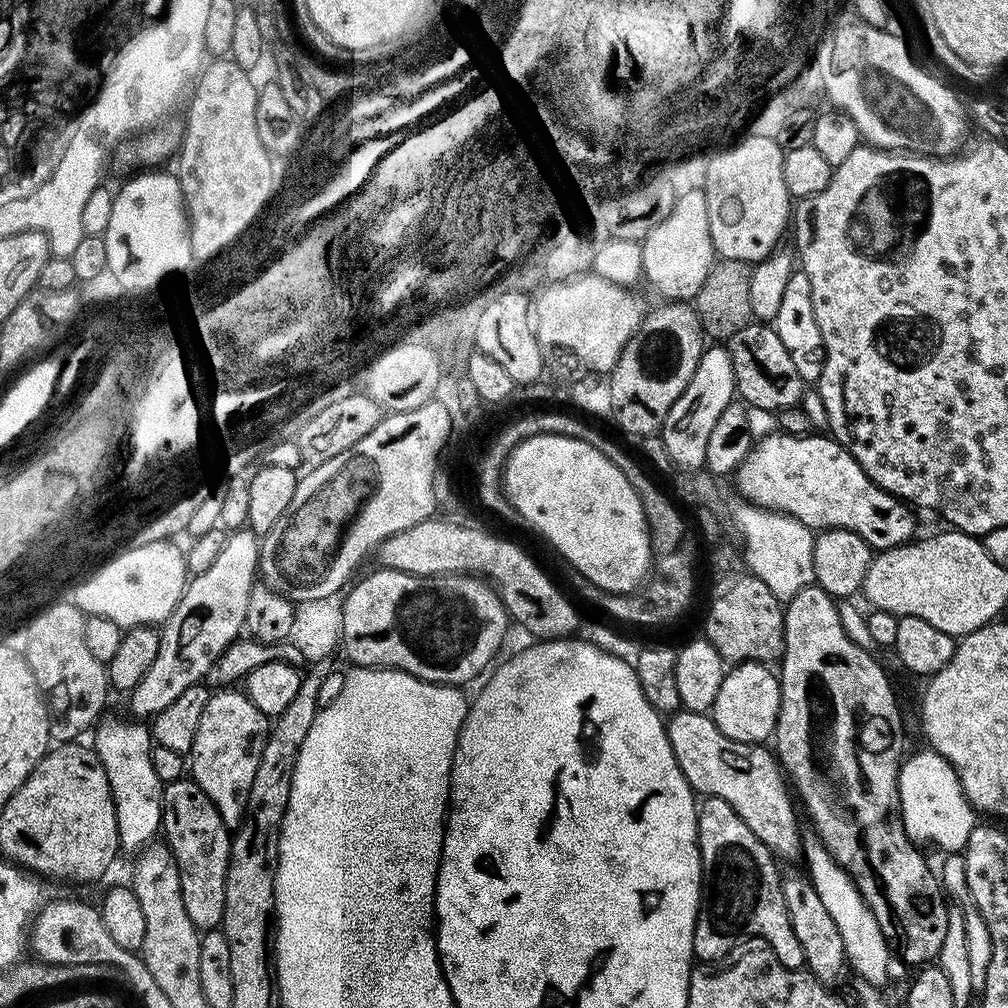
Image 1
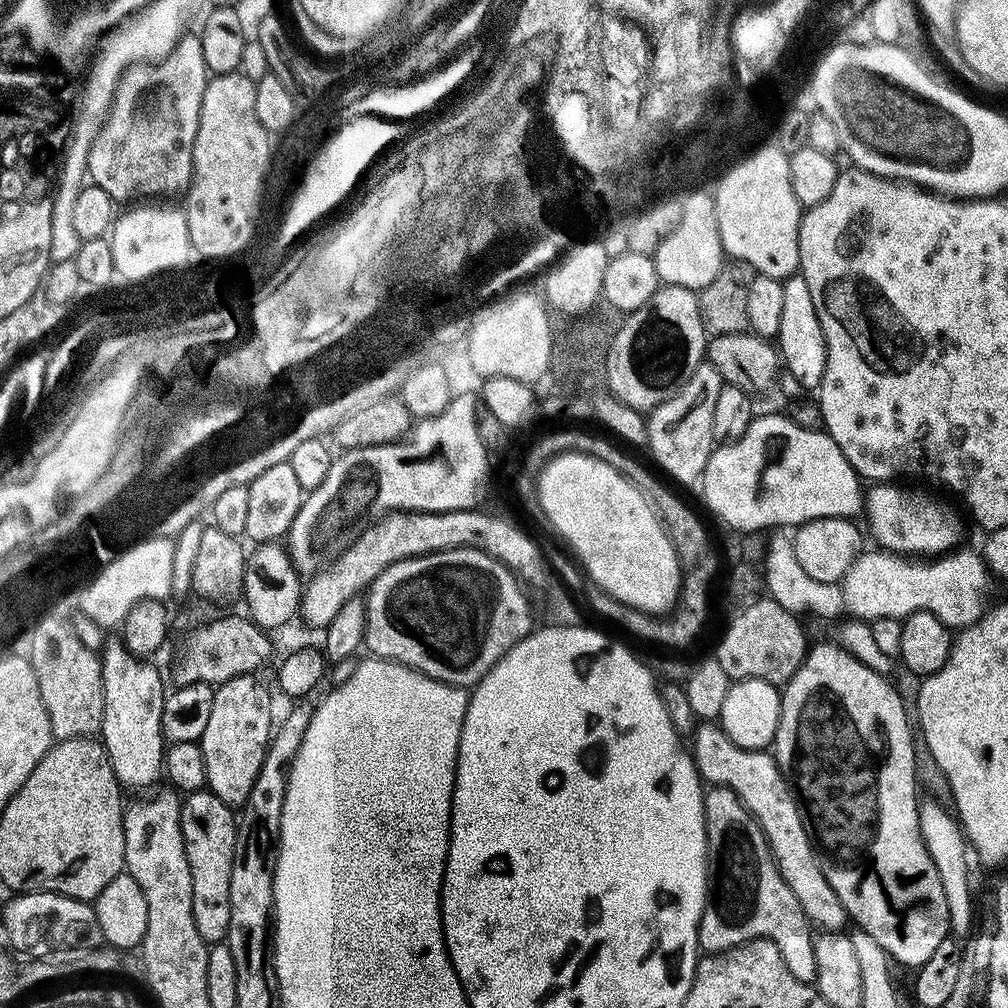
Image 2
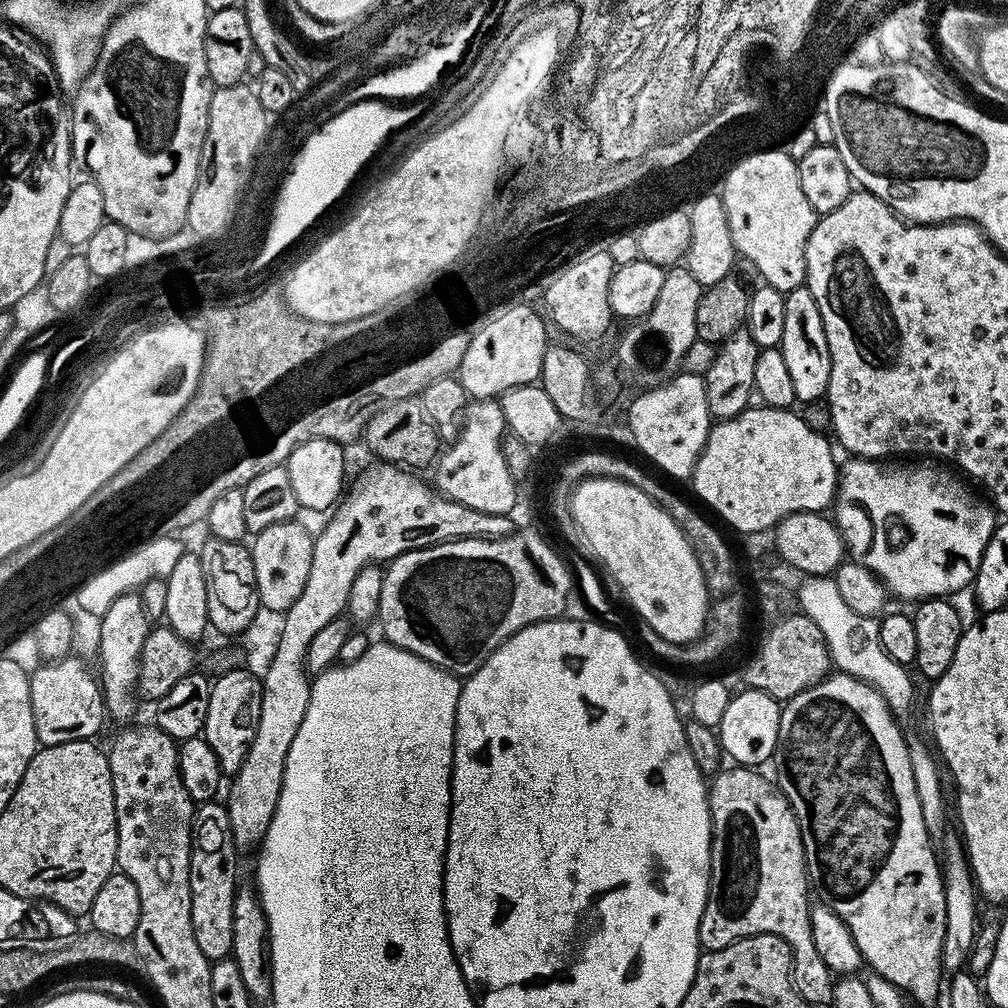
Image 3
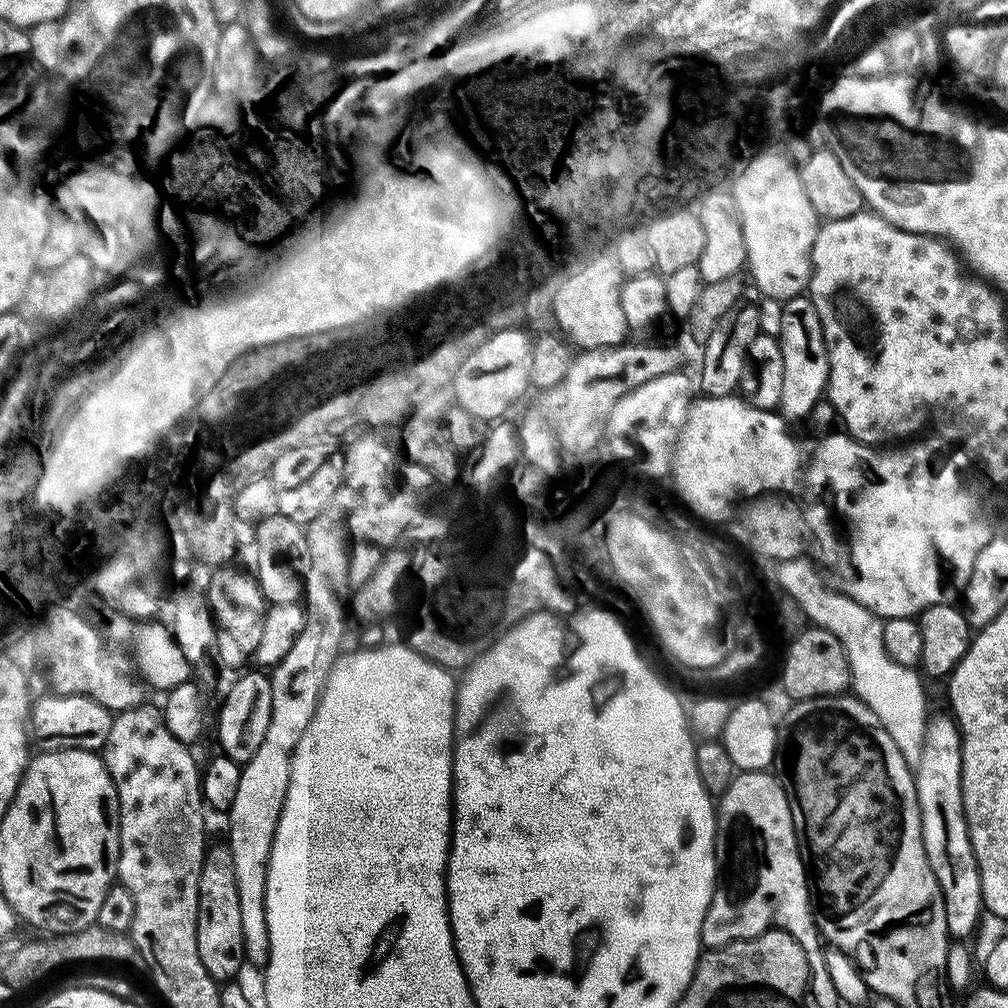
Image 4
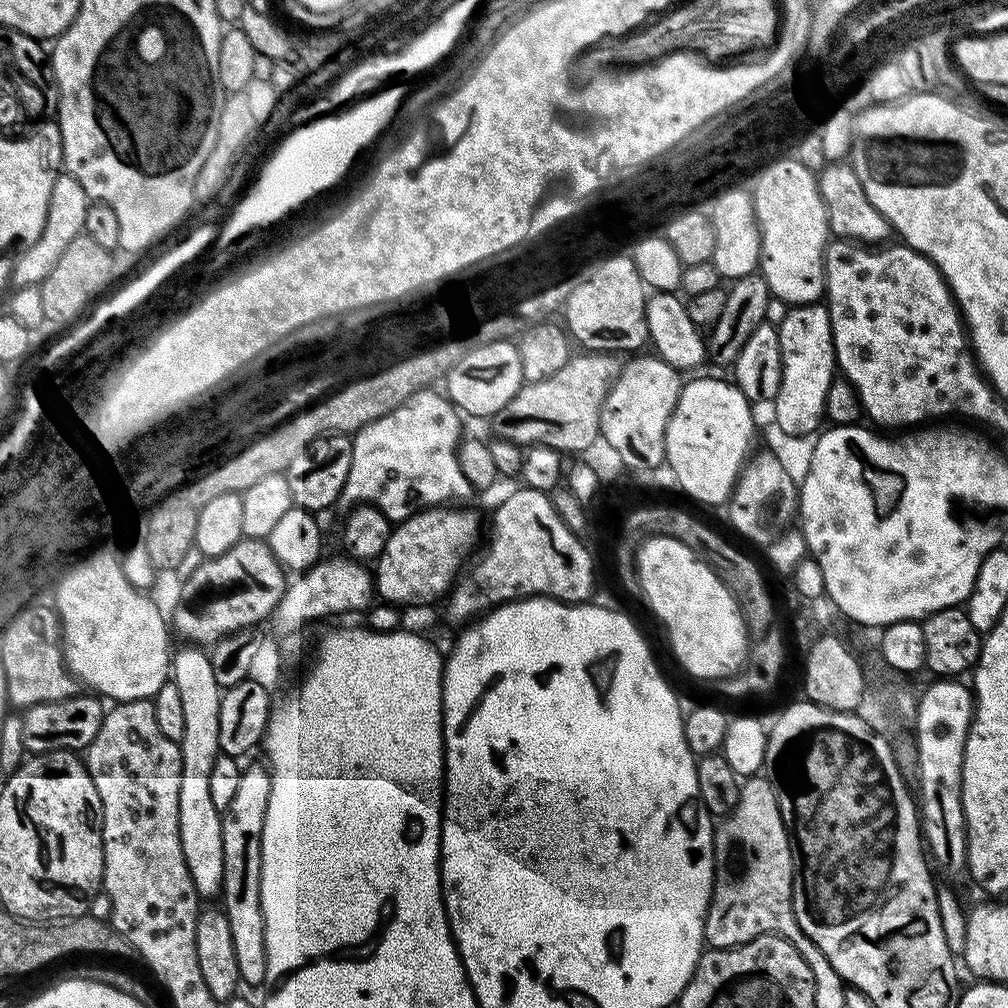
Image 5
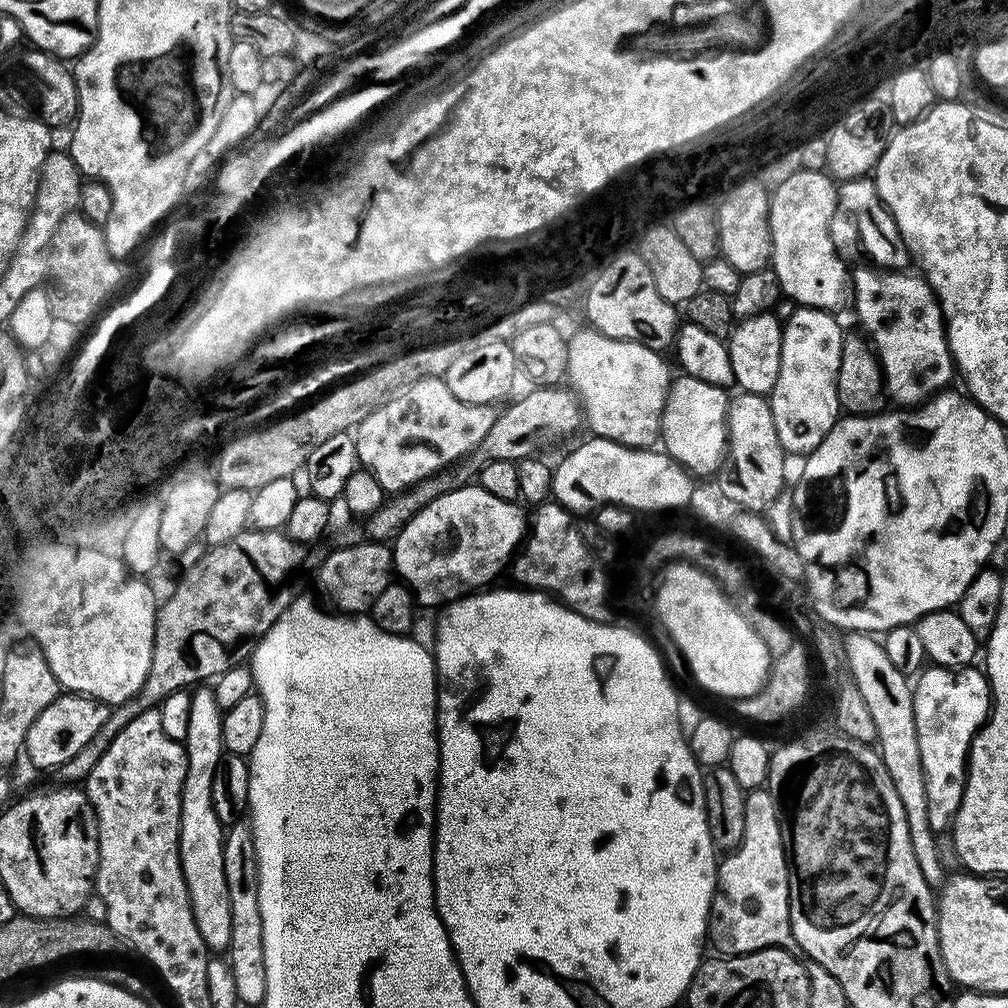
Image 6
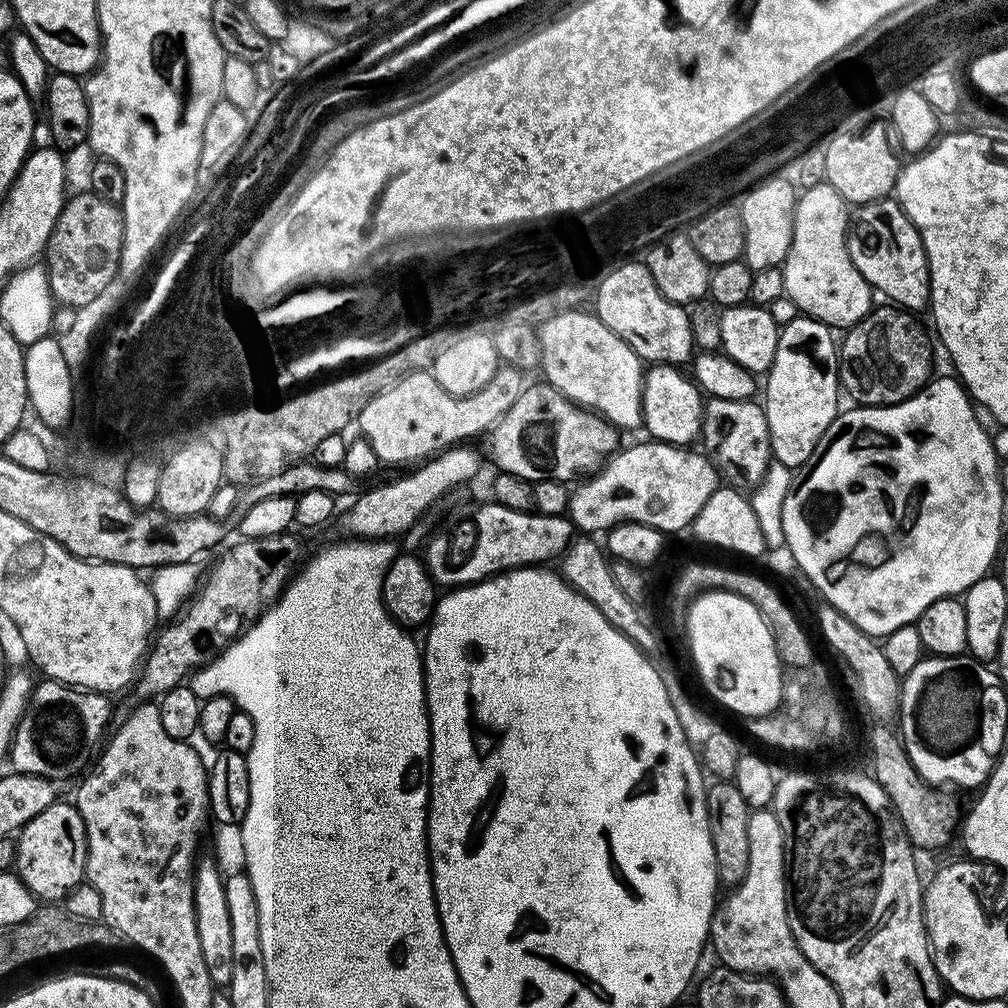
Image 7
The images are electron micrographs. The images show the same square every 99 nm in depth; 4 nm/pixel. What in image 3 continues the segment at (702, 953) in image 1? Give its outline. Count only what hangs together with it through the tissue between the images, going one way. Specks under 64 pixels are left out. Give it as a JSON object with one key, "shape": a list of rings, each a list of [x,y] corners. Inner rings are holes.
{"shape":[[[748,766],[728,767],[732,768],[727,769],[725,767],[711,777],[708,789],[708,809],[712,815],[712,865],[710,866],[710,878],[708,879],[708,901],[700,919],[700,947],[713,952],[714,950],[722,950],[726,945],[733,944],[736,940],[741,940],[747,936],[757,936],[767,931],[775,936],[780,936],[787,942],[792,951],[792,985],[796,987],[798,994],[802,994],[802,998],[806,998],[806,1002],[810,1002],[814,1006],[820,1006],[820,1004],[824,1004],[824,1006],[831,1005],[834,973],[826,966],[826,962],[822,962],[821,956],[818,955],[818,949],[814,946],[812,910],[810,899],[808,900],[808,892],[810,896],[810,881],[804,863],[804,843],[800,837],[800,827],[796,821],[796,815],[792,813],[792,807],[788,804],[785,796],[780,793],[779,787],[769,777],[768,781],[766,777],[759,776],[756,773],[759,771],[753,770]]]}

